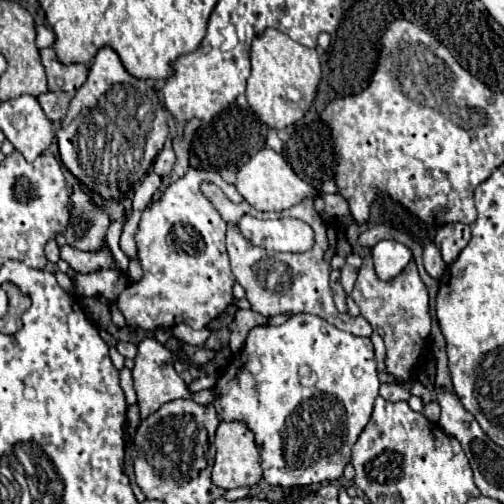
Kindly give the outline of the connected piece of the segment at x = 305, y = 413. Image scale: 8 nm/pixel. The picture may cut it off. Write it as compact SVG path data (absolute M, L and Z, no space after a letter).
M294 314L282 326L258 326L248 334L244 348L232 358L216 384L218 398L214 400L214 408L220 420L240 420L254 432L264 478L270 484L306 488L342 476L344 466L350 462L354 442L370 422L378 388L380 380L370 338L342 332L320 316Z

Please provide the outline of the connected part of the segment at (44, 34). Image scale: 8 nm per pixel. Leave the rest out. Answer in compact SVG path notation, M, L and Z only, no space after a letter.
M38 26L36 30L38 30L36 46L38 46L40 50L42 50L42 48L50 48L50 46L54 46L54 40L56 40L56 36L54 36L54 32L52 32L50 28L46 28L46 26Z

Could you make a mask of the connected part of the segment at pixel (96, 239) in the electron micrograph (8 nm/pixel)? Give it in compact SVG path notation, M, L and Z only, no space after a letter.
M76 184L70 190L70 224L64 232L66 242L72 248L84 252L96 252L106 248L106 232L110 226L110 216L96 206L96 202Z

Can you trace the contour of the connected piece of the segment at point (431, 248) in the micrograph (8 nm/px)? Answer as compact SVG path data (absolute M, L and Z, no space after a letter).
M428 244L424 248L424 268L436 280L440 280L440 276L446 270L446 264L444 264L444 260L442 260L442 256L440 256L440 252L438 252L438 248L434 244Z

